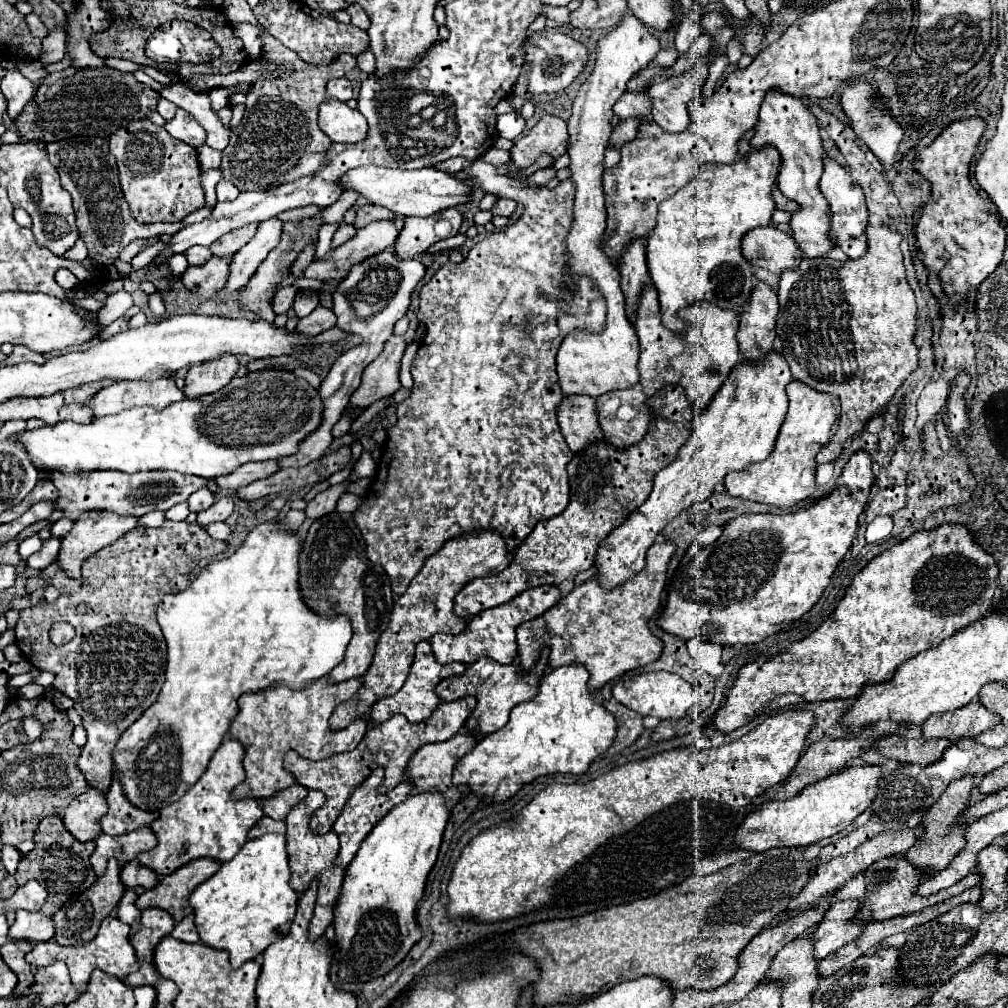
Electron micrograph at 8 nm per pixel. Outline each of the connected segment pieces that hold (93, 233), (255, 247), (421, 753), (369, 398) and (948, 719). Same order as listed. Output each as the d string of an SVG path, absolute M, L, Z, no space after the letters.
M54 141L46 143L46 151L50 163L58 169L62 187L70 193L74 201L74 211L78 217L80 237L88 247L88 255L94 257L100 265L112 265L120 251L138 237L156 237L156 235L172 235L182 229L182 223L154 223L154 225L138 225L134 217L130 217L130 207L122 197L116 159L110 155L108 145L98 149L90 145L76 145L70 141Z
M272 217L272 219L266 219L260 223L258 233L232 257L230 277L222 289L222 297L248 285L248 281L256 273L258 265L278 245L278 241L282 237L282 225L284 225L284 221L280 221L278 217Z
M460 731L456 733L454 737L446 739L446 741L440 741L440 743L428 743L428 745L422 745L414 757L410 759L408 767L406 767L406 777L414 781L414 787L416 791L430 791L430 789L436 789L436 791L442 791L450 803L458 803L460 797L466 795L466 791L470 791L468 787L464 785L454 785L452 783L452 771L458 763L458 759L462 759L466 753L470 753L476 745L476 735L474 733L468 733L468 731Z
M392 335L382 353L364 369L362 383L350 397L350 407L368 407L374 401L396 393L400 385L400 361L406 351L406 339L402 335Z
M972 701L970 705L964 705L962 709L956 709L952 713L928 717L922 725L922 735L926 739L944 737L958 741L962 737L976 737L982 731L992 729L994 725L998 725L998 719L1000 717L990 713L978 701Z

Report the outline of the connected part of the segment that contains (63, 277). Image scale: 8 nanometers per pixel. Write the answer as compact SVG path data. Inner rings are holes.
M60 269L58 271L58 285L62 285L64 289L74 289L78 285L78 279L68 269Z

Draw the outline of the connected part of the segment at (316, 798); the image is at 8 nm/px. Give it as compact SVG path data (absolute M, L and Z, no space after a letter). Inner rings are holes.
M310 791L308 797L304 801L300 801L298 805L294 805L294 809L288 813L286 817L286 825L288 825L288 831L286 831L286 851L288 851L288 861L290 861L290 871L292 871L292 877L290 877L290 885L302 893L310 881L314 877L320 877L322 875L322 883L342 883L342 875L324 875L324 871L332 869L334 861L336 861L336 855L338 855L338 835L334 835L332 831L328 831L326 835L318 835L310 829L310 817L312 813L320 807L320 801L324 801L326 795L322 795L322 791ZM332 879L340 879L340 881L332 881Z

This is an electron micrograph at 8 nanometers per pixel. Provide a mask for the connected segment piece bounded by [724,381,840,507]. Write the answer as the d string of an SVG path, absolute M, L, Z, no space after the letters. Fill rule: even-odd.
M792 381L786 387L790 409L778 433L774 451L766 461L750 465L750 469L734 471L724 477L724 487L730 495L770 503L776 507L792 507L816 491L816 453L830 441L838 427L838 397L818 393L802 381Z

